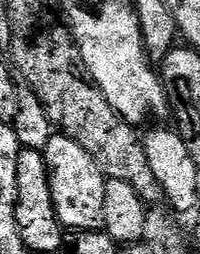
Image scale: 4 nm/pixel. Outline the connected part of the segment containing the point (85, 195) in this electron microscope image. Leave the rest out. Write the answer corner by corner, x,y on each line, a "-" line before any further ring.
57,132
44,150
45,163
51,184
51,200
55,204
55,216
66,231
99,230
105,225
103,220
103,196
105,195
105,174
101,164
83,148
75,144
67,135

